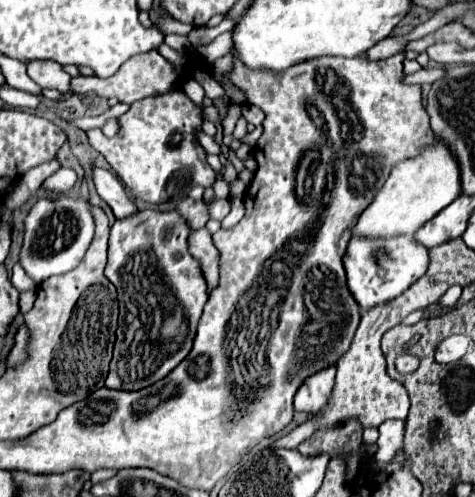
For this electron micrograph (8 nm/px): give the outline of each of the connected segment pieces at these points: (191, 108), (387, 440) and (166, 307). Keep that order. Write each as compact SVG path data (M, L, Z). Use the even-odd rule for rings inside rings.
M182 90L134 102L130 106L130 110L124 116L120 116L120 122L122 122L122 128L114 138L106 138L100 128L92 128L86 134L88 134L92 148L98 150L108 160L108 164L112 166L116 176L126 178L124 184L130 188L130 192L134 196L138 196L138 198L142 198L144 202L150 202L150 204L178 202L178 200L186 198L190 188L194 188L198 184L208 188L210 184L214 184L216 174L206 164L204 150L196 142L196 132L202 128L200 110L198 110L198 106L194 106L194 102Z
M386 420L378 426L378 452L376 452L376 466L382 468L386 466L392 456L396 454L396 450L402 448L402 440L404 440L404 422L398 420Z
M140 210L132 218L116 220L110 228L104 276L118 288L120 324L106 388L142 390L166 378L188 356L202 308L208 300L200 262L188 252L190 232L186 220L176 210Z

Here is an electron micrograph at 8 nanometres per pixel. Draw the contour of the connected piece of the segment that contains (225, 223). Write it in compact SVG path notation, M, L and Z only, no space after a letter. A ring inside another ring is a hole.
M230 196L230 200L232 200L232 212L222 220L222 228L232 228L232 226L244 216L244 204L242 204L242 198Z

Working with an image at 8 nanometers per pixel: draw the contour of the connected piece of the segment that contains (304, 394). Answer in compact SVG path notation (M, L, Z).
M330 366L328 370L310 376L294 396L294 410L306 414L316 414L318 410L322 410L330 400L334 388L334 374L336 366Z

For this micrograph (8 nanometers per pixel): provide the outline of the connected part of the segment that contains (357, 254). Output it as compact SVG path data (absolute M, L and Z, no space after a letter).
M414 236L400 238L352 238L348 252L344 256L344 266L348 274L348 288L354 294L362 310L384 304L404 290L408 290L428 268L430 256L428 248L420 246Z

